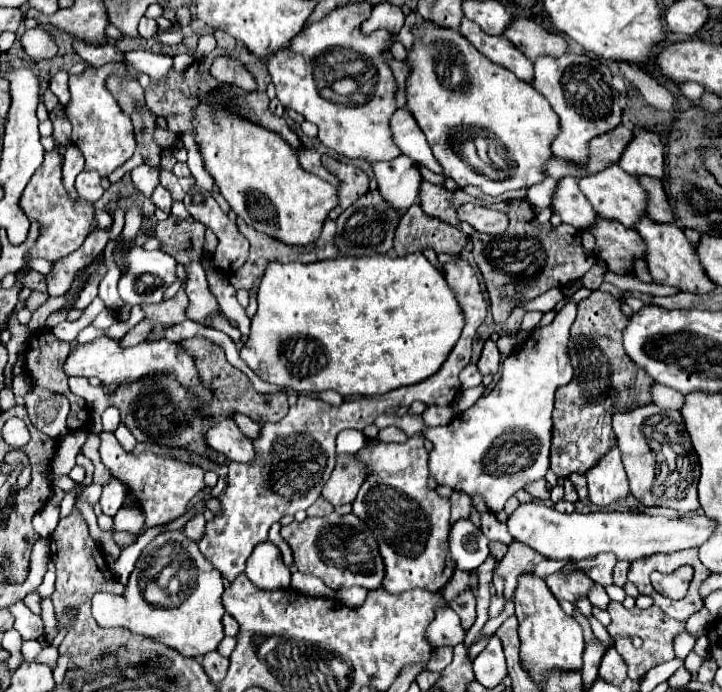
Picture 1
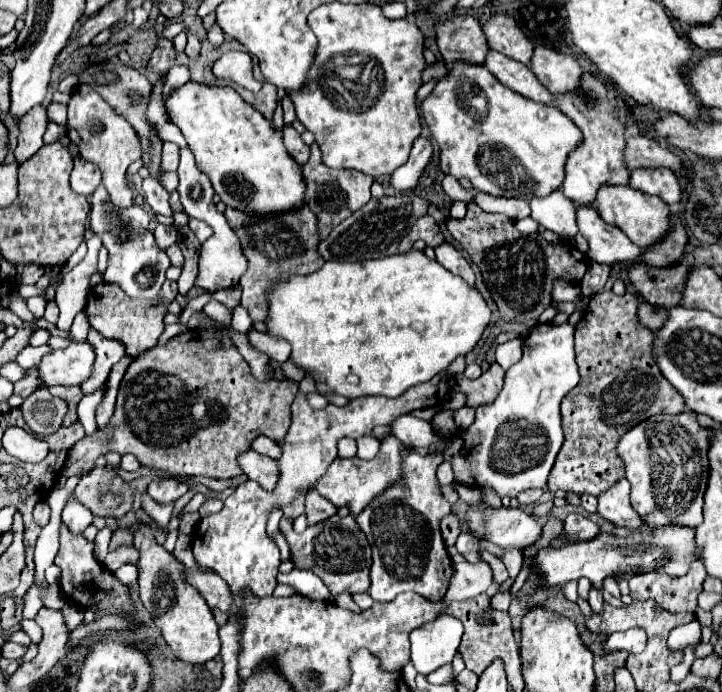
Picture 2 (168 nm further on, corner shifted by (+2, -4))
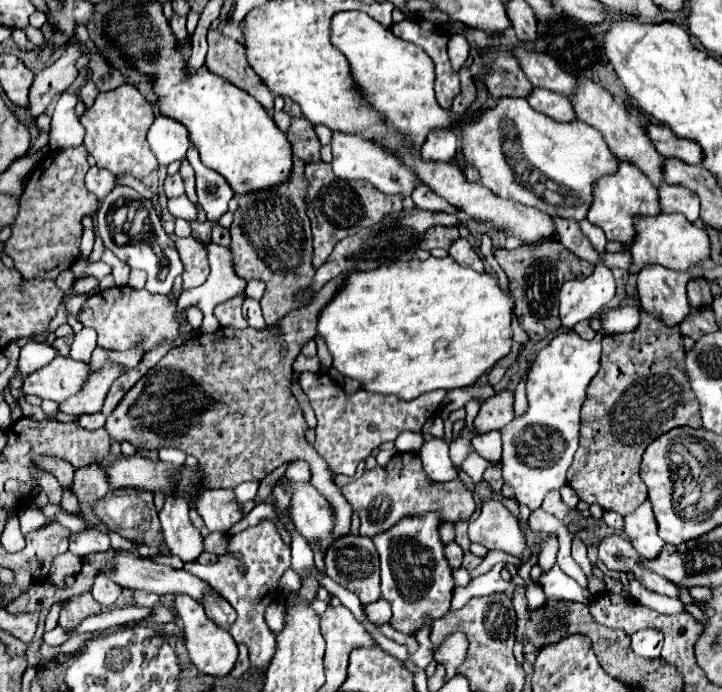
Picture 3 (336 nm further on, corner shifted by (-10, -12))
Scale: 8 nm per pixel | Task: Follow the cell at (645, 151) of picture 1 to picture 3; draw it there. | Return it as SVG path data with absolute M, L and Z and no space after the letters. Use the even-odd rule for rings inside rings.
M662 184L662 188L658 190L660 194L660 206L662 212L666 214L674 214L680 212L684 214L690 222L698 220L700 214L700 200L694 192L690 192L684 186L670 186L670 184Z

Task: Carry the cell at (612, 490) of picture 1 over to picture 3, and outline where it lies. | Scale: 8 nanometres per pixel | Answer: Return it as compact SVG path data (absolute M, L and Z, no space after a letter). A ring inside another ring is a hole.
M646 500L636 512L628 514L624 518L626 526L624 532L630 538L630 542L634 544L634 548L648 560L654 560L654 556L660 554L660 550L664 548L664 540L658 536L658 524L652 512L650 502Z

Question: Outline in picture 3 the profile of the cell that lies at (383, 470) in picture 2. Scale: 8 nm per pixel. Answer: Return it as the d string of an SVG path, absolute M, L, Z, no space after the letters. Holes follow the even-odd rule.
M414 452L394 454L394 458L386 466L376 466L374 470L366 470L362 478L340 488L344 498L350 502L352 510L360 514L360 534L362 536L378 536L398 524L400 518L408 516L424 516L428 512L438 512L438 516L446 522L468 520L474 510L472 492L466 488L462 480L452 480L446 484L434 484L422 468L422 460Z

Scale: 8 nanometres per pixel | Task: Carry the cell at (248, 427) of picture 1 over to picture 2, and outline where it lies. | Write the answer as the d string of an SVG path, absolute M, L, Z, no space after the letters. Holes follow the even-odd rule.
M258 436L258 438L254 438L254 442L252 442L252 448L256 450L256 452L260 452L260 454L266 454L266 456L270 456L270 458L276 458L280 452L280 448L278 448L278 444L274 442L274 440L270 440L270 438L266 438L266 436Z

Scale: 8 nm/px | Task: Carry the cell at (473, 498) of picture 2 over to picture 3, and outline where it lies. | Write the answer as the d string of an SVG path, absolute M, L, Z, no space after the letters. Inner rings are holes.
M432 438L424 442L418 456L424 464L424 470L428 472L428 476L432 476L434 482L448 482L458 478L458 472L448 454L448 444L444 440Z

